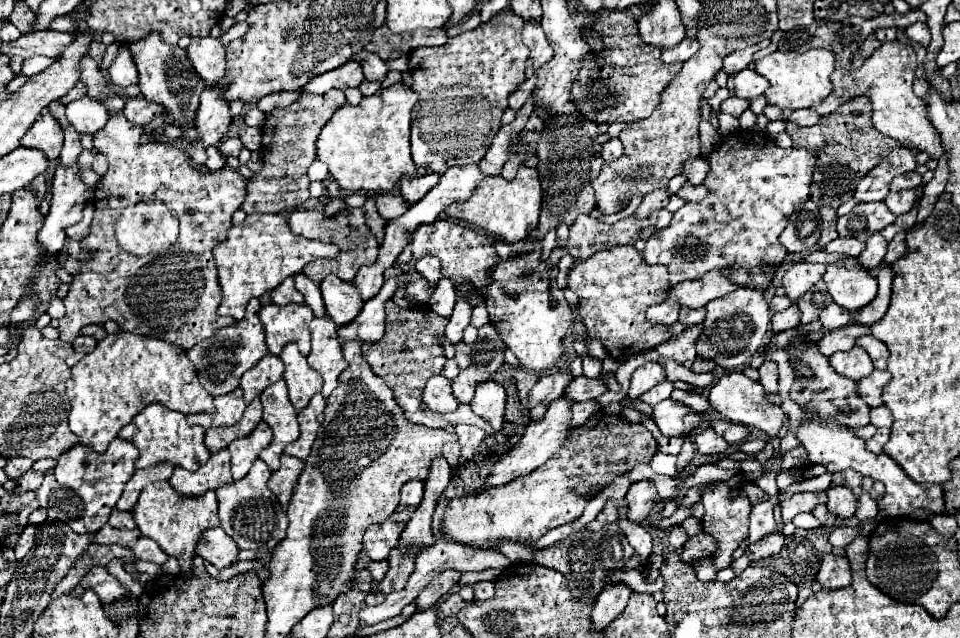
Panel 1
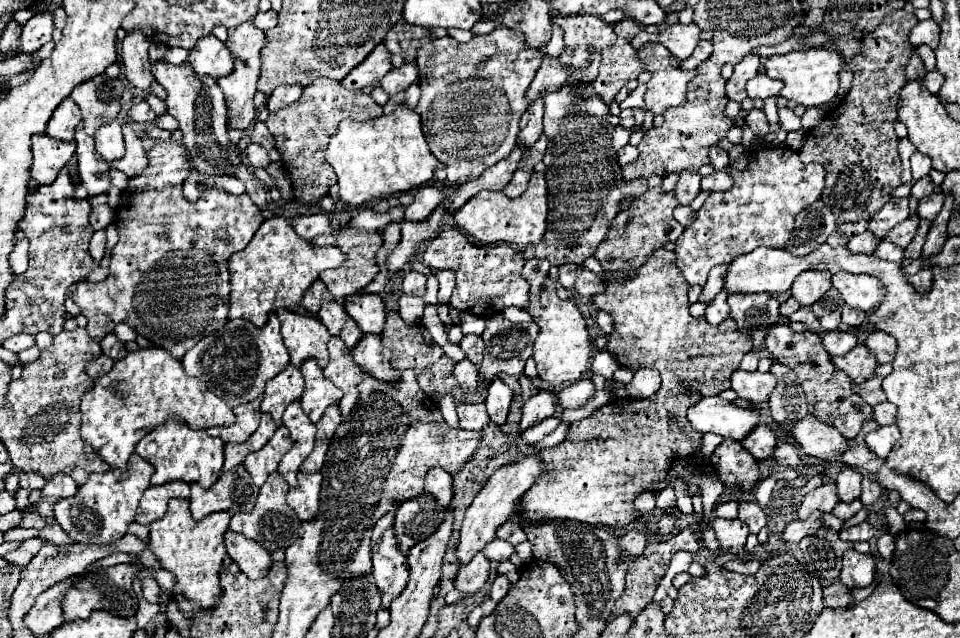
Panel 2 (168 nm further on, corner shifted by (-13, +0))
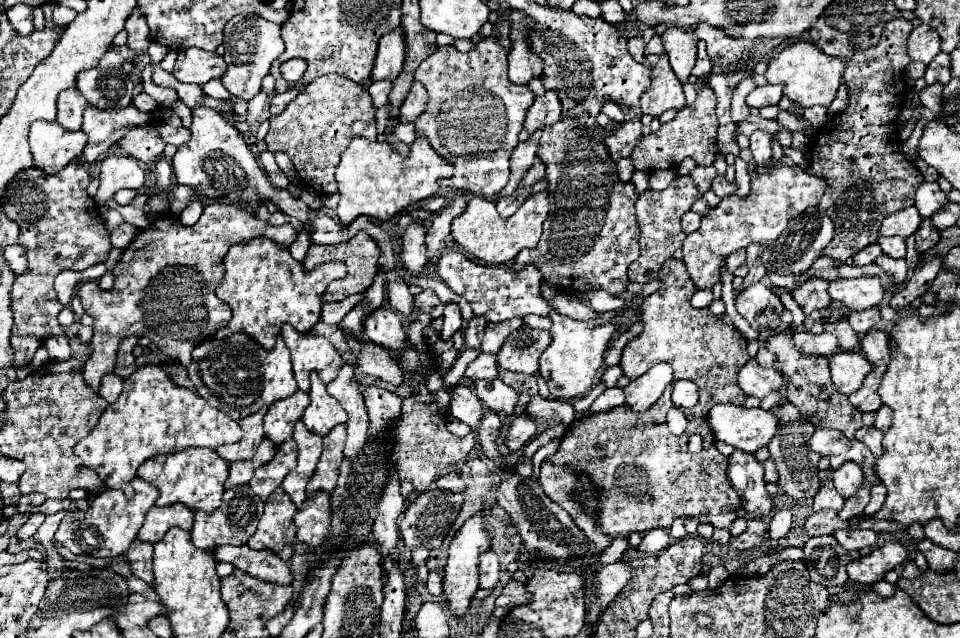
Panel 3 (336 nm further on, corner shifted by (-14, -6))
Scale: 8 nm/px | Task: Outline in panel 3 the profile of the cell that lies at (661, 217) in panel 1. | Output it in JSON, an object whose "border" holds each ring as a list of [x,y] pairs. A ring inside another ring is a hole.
{"border":[[[686,212],[686,214],[682,216],[682,228],[684,228],[684,232],[686,232],[686,234],[694,232],[694,230],[700,226],[700,220],[702,220],[700,214],[696,214],[696,212]]]}

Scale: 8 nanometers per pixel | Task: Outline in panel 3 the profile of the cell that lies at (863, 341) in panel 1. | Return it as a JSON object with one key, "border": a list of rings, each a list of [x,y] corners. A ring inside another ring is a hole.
{"border":[[[872,328],[862,338],[862,350],[864,350],[864,356],[868,358],[870,364],[874,364],[874,366],[888,364],[888,360],[890,360],[890,346],[888,346],[886,332],[882,332],[878,328]]]}

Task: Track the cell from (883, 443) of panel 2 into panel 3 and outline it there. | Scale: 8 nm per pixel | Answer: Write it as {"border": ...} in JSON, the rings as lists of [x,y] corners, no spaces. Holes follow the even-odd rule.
{"border":[[[862,426],[860,430],[856,430],[856,440],[864,442],[872,450],[874,456],[882,456],[884,454],[882,438],[884,438],[884,434],[880,430],[876,430],[874,426]]]}

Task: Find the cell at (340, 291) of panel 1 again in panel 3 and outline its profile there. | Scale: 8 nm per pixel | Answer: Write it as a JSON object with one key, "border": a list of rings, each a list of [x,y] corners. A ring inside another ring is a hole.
{"border":[[[388,308],[376,310],[364,322],[364,336],[386,350],[402,350],[406,346],[406,332],[400,322],[400,316]]]}

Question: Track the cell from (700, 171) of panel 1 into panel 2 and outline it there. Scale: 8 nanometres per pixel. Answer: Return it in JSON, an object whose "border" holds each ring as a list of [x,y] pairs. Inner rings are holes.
{"border":[[[715,144],[715,146],[711,148],[711,152],[709,152],[709,162],[711,162],[711,166],[713,166],[715,170],[723,170],[723,168],[729,166],[729,156],[727,156],[725,150],[721,150],[721,148]]]}

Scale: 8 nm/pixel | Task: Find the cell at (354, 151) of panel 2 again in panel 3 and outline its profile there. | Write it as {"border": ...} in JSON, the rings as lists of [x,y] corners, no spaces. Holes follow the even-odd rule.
{"border":[[[354,138],[342,154],[342,162],[336,168],[336,182],[340,202],[334,210],[340,224],[348,226],[358,216],[374,216],[380,222],[386,222],[406,210],[408,206],[438,196],[440,178],[450,178],[452,166],[426,142],[418,138],[410,146],[410,156],[400,156],[386,142],[370,144],[366,138]]]}

